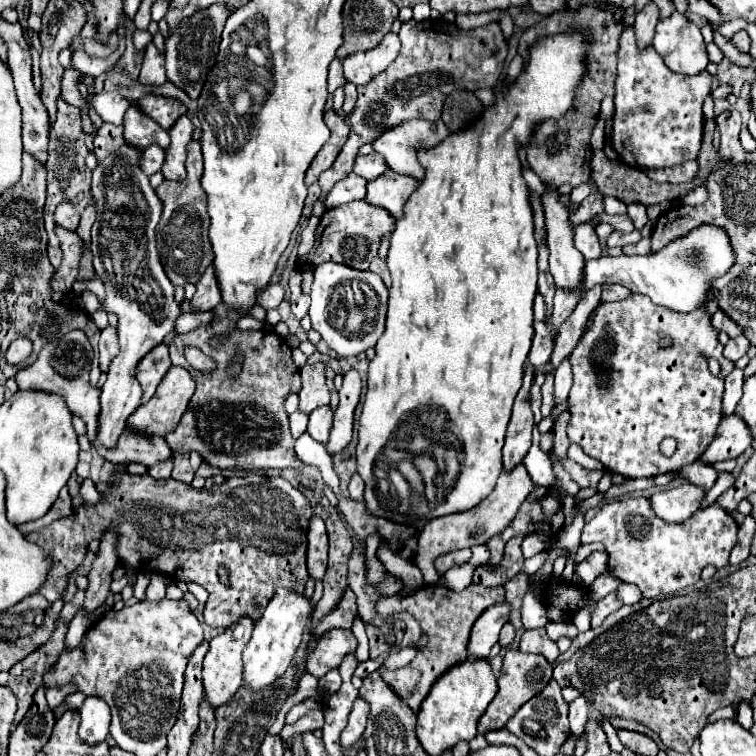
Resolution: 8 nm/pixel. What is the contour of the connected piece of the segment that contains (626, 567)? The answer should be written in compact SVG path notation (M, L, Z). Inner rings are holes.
M631 497L603 505L595 513L595 517L585 523L581 543L593 543L593 541L601 541L605 545L605 551L609 553L609 571L615 577L619 577L625 583L637 585L643 597L655 599L659 595L671 595L689 585L695 585L701 579L701 569L707 565L715 565L717 569L727 567L731 547L737 543L737 523L725 509L717 507L717 503L703 511L697 511L685 523L663 523L661 519L657 519L657 515L653 515L647 499Z

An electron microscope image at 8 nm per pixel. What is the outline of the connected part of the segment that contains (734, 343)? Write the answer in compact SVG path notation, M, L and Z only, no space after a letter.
M739 335L735 339L729 339L729 343L723 349L723 355L735 363L739 357L747 353L747 349L749 349L749 339L745 339L745 335Z

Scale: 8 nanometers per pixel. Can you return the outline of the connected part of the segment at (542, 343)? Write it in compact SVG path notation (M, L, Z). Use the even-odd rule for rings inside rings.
M535 319L535 337L533 337L533 347L531 347L528 360L533 365L543 365L550 361L553 351L553 339L547 335L547 325L545 319Z

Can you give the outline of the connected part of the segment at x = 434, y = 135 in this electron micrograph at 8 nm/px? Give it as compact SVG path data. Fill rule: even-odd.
M413 119L409 123L401 123L385 131L379 139L373 141L377 153L385 155L389 167L401 175L411 175L415 179L423 179L425 169L417 159L419 149L431 149L441 143L451 131L441 121L421 121Z

